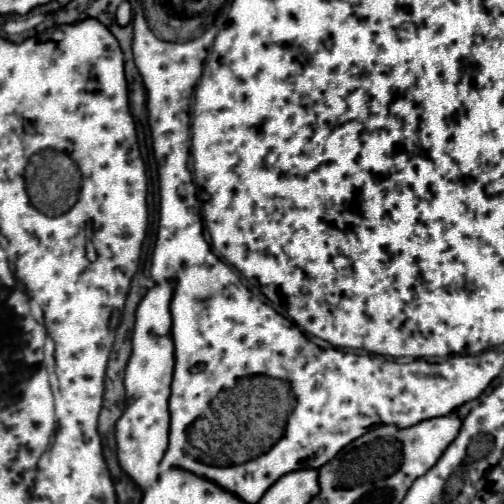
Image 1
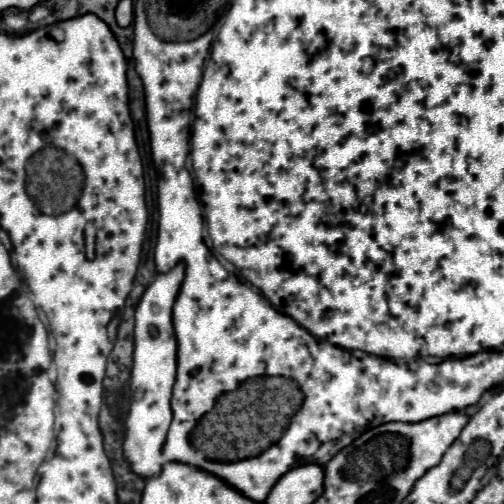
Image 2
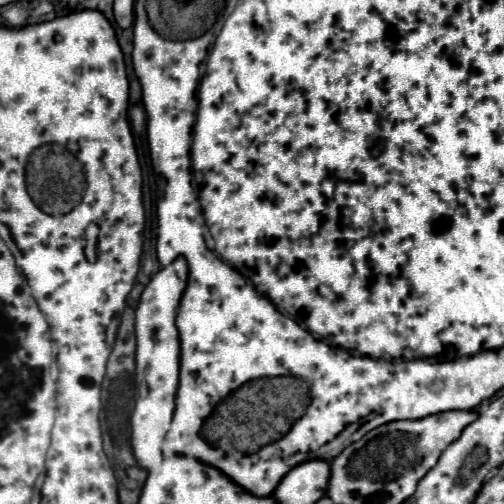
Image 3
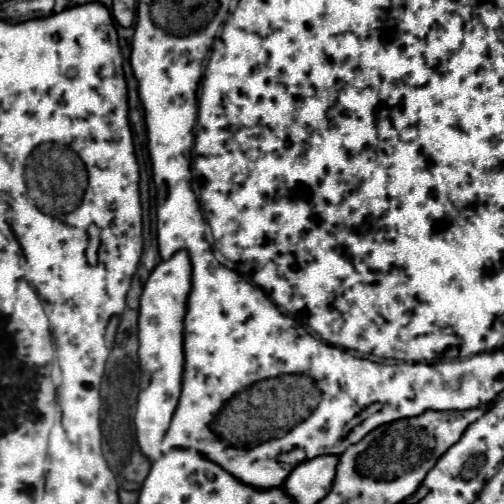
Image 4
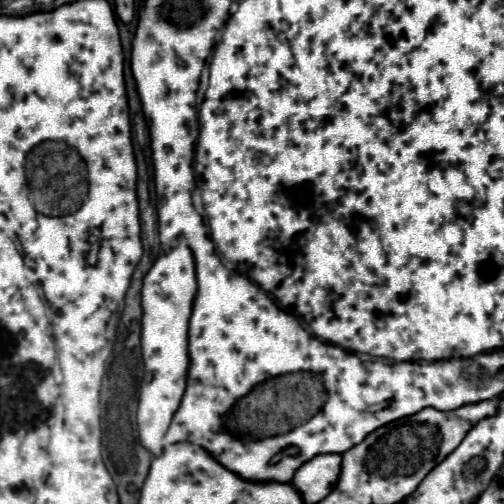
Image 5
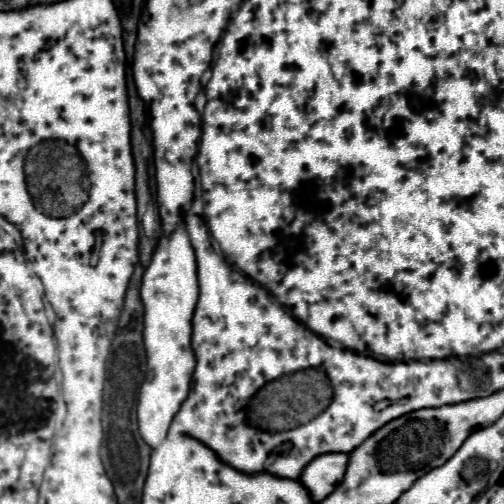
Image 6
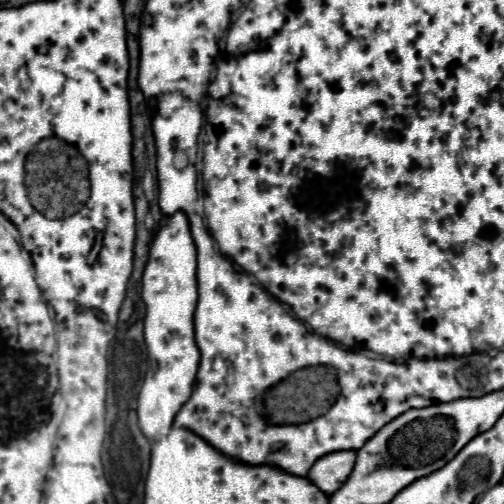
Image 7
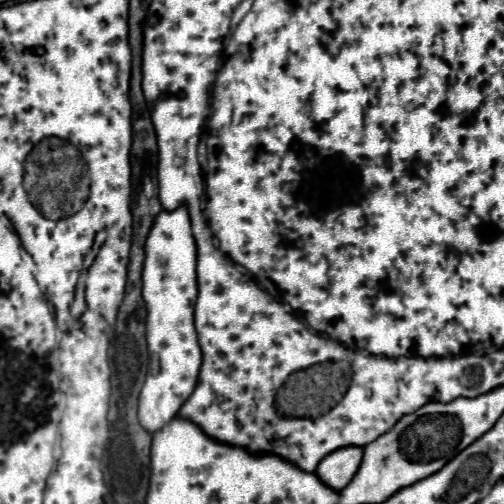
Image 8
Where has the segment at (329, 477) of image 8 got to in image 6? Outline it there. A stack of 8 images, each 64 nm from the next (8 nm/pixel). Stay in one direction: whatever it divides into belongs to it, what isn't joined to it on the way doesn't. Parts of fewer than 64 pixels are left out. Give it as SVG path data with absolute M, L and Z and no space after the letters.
M322 454L316 456L308 468L304 468L304 476L300 476L300 482L308 488L314 502L322 502L326 496L330 496L344 480L344 472L348 466L348 454Z

